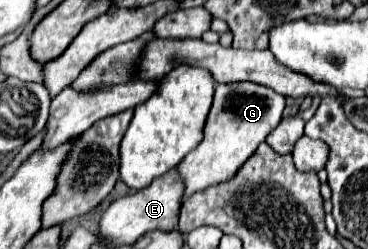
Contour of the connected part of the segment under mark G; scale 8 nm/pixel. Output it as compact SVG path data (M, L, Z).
M254 82L218 84L214 92L214 104L204 128L204 140L178 164L178 172L186 182L184 198L194 194L196 190L204 190L214 182L232 178L238 172L238 166L242 166L242 162L246 162L246 158L254 154L258 144L266 140L270 130L278 126L284 108L286 96L266 86L258 86Z

